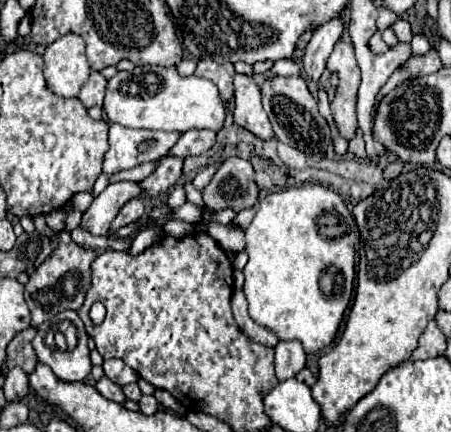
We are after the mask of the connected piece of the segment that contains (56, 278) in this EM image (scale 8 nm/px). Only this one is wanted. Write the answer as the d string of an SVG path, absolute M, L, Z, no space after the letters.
M35 215L33 223L35 223L37 233L41 233L41 235L45 235L57 243L53 253L33 271L33 275L29 277L29 283L25 285L25 301L31 309L31 327L37 327L43 321L47 321L49 317L53 317L65 309L77 311L83 305L85 295L91 287L91 263L97 257L97 253L77 245L71 239L69 231L53 231L45 223L43 215Z

